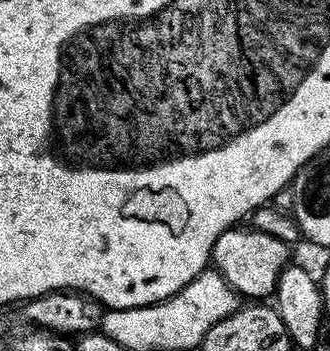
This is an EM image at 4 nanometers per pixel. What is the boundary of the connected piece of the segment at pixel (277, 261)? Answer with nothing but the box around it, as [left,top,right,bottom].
[211,226,289,302]

